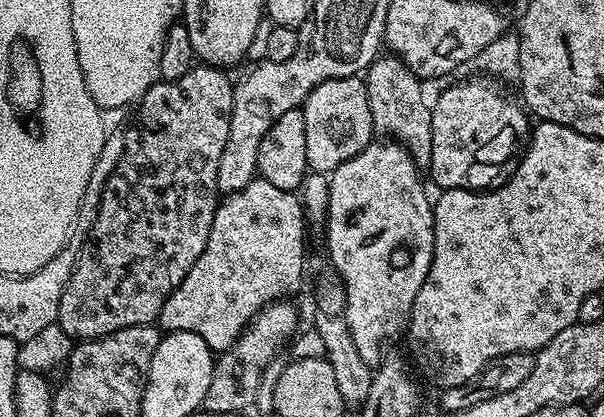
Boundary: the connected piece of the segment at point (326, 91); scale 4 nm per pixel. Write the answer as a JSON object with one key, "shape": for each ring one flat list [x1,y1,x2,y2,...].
{"shape":[[358,75,329,79,308,93,300,110,304,113,304,137,308,141,306,166,314,173,335,171,356,157,375,138,372,113,368,109,366,84]]}

